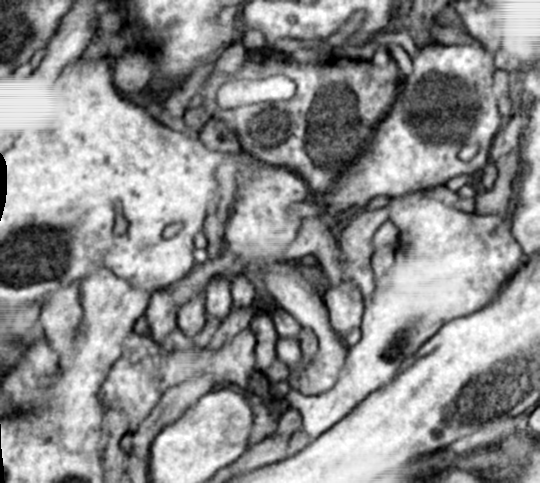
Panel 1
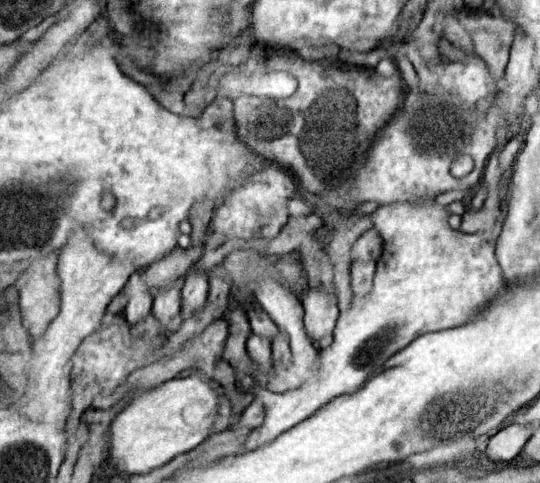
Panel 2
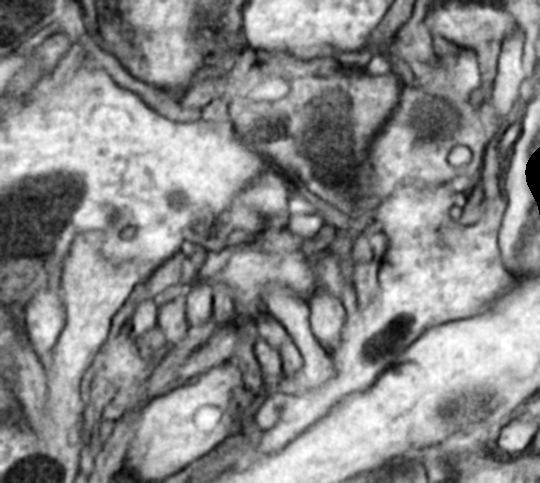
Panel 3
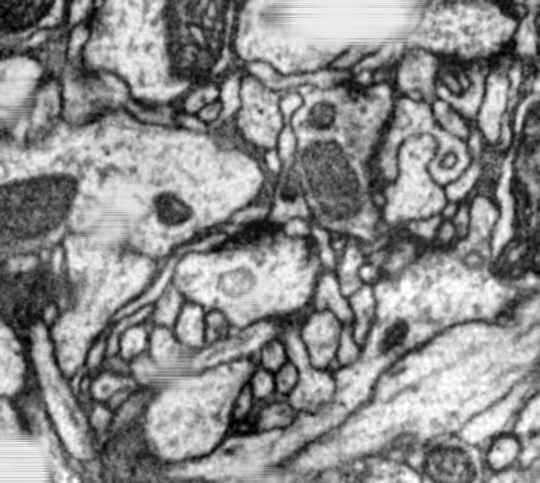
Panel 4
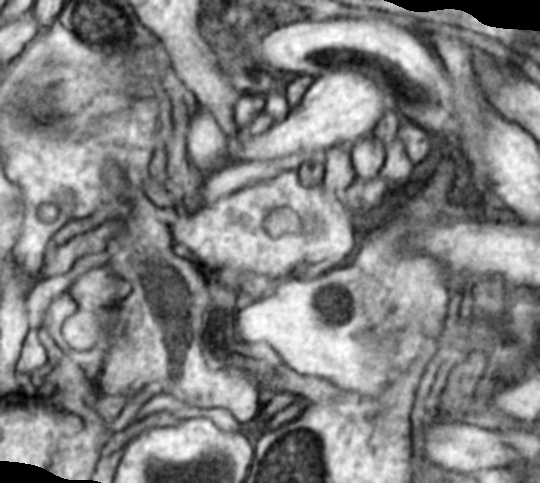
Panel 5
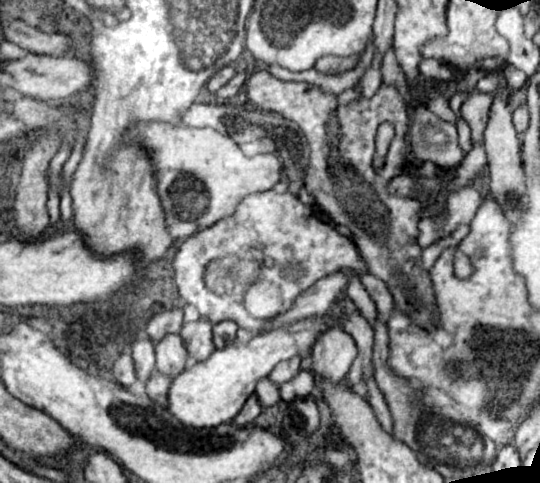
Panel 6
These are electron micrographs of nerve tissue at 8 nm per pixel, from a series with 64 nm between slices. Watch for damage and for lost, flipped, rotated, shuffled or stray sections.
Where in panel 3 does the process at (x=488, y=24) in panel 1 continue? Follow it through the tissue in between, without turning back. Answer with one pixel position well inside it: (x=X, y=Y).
(x=487, y=52)

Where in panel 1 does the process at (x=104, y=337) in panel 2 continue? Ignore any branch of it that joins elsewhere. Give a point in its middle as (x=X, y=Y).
(x=136, y=381)

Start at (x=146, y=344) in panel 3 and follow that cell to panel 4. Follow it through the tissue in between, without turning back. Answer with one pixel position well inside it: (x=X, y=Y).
(x=143, y=369)

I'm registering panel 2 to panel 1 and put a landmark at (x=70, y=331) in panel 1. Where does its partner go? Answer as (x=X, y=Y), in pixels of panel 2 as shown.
(x=44, y=300)

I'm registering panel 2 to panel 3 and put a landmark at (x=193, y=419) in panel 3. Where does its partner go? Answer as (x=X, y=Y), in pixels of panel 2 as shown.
(x=181, y=413)

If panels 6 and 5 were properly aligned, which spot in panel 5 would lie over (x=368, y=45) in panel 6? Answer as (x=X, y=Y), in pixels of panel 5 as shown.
(x=130, y=433)

